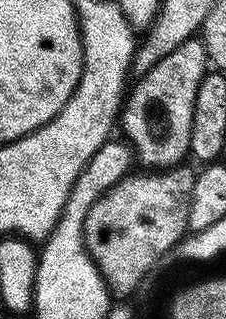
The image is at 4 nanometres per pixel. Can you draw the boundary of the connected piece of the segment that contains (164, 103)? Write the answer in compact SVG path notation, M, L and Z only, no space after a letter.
M196 36L169 52L169 56L138 79L136 86L134 83L130 87L121 107L121 134L137 155L138 165L143 165L140 167L165 170L168 166L180 165L190 155L193 104L197 100L197 88L201 88L201 80L207 73L205 44L202 37Z

